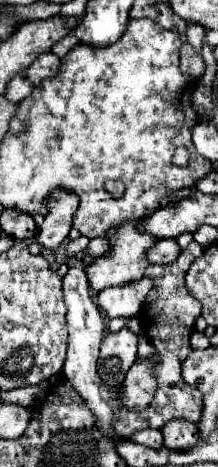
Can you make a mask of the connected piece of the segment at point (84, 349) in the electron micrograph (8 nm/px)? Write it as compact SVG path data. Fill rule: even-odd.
M72 263L72 267L68 269L68 273L62 279L62 289L64 289L64 303L68 307L66 313L66 321L68 321L68 355L66 355L66 363L64 363L64 377L76 387L76 391L82 395L82 399L88 403L88 407L94 411L96 415L96 423L102 431L108 431L108 435L112 439L118 439L118 435L112 431L112 419L114 419L114 411L116 411L116 403L114 403L114 395L110 391L108 385L102 383L102 379L96 373L96 359L98 359L98 349L100 343L104 339L104 319L102 313L98 311L94 299L88 293L88 281L86 281L86 273L84 267L78 263Z

